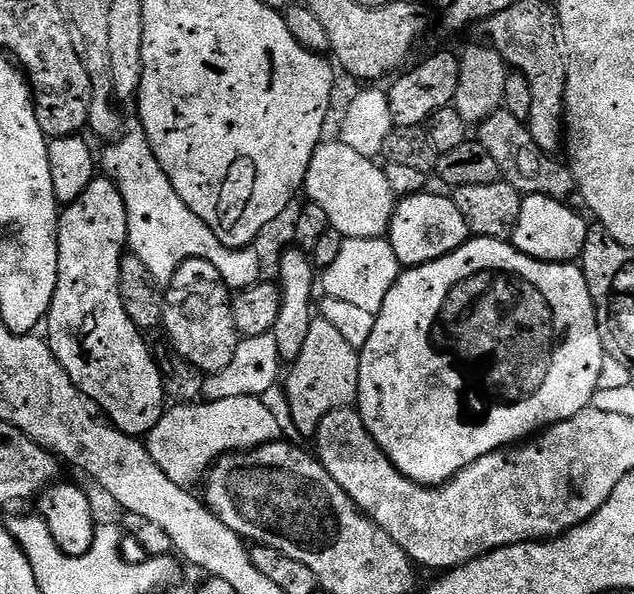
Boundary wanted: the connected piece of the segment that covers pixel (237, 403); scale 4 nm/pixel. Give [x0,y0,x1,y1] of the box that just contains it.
[145,397,283,482]

